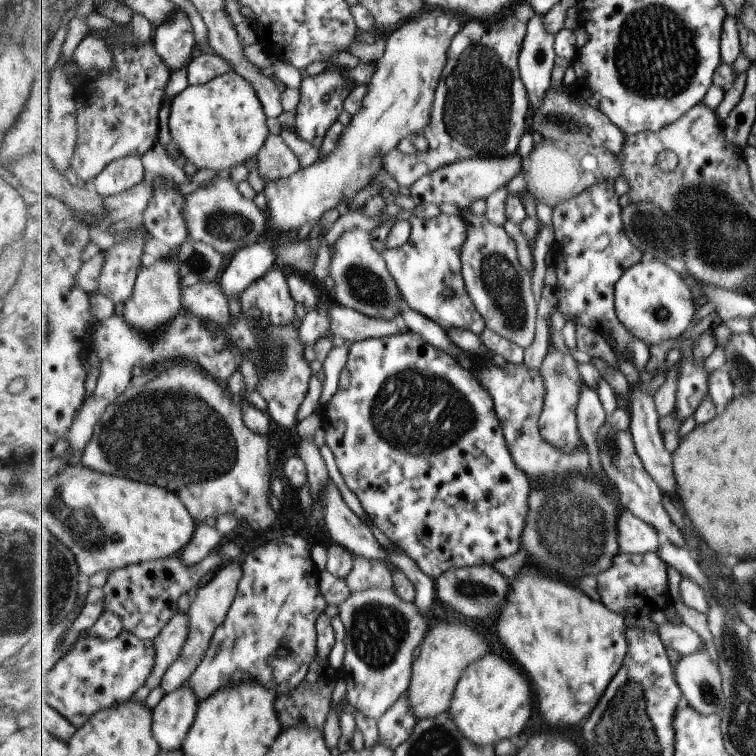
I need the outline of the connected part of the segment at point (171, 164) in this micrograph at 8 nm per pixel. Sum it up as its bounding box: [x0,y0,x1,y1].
[140,143,190,185]

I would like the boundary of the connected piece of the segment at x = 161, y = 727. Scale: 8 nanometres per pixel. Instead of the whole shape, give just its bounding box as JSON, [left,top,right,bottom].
[153,683,199,751]

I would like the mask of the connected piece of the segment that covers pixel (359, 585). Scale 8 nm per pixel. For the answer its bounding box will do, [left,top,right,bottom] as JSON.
[346,557,394,593]

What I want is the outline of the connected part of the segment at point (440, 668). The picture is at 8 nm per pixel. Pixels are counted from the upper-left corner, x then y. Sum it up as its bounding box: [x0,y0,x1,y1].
[407,621,489,721]

